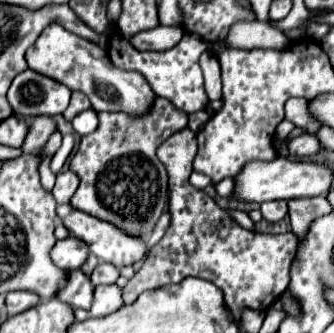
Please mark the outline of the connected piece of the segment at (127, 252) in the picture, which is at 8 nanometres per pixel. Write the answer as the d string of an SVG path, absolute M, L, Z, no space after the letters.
M65 204L65 206L57 206L57 216L61 218L61 222L65 224L65 228L79 240L83 240L89 248L91 248L91 254L95 254L101 262L109 262L117 268L123 268L123 266L131 266L139 260L143 260L145 256L145 244L137 238L131 238L127 236L125 232L121 232L119 228L115 228L113 224L109 222L103 222L91 214L85 214L81 210L75 210L73 206Z

